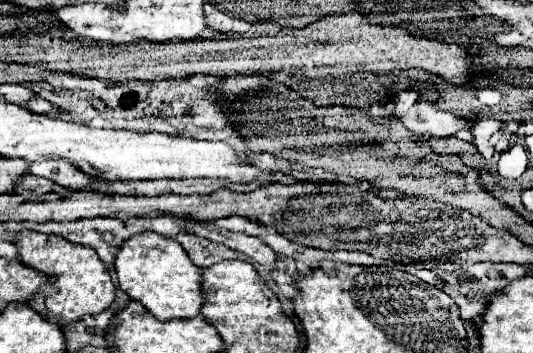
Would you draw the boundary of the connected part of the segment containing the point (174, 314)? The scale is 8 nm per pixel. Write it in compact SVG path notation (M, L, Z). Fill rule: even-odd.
M141 232L125 240L115 254L115 272L119 288L141 302L157 320L167 322L175 318L193 318L201 312L201 268L197 268L179 242L155 232Z

